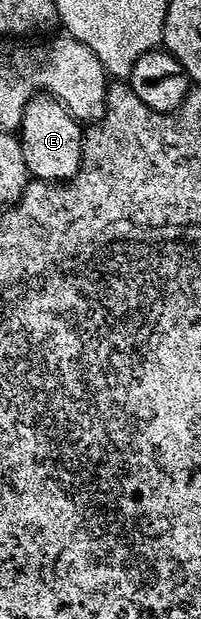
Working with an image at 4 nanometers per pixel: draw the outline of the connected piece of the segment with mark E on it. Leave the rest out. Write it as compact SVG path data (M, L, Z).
M35 94L24 106L20 125L22 153L26 171L31 177L51 182L71 180L82 161L84 128L74 119L69 108L50 94Z

